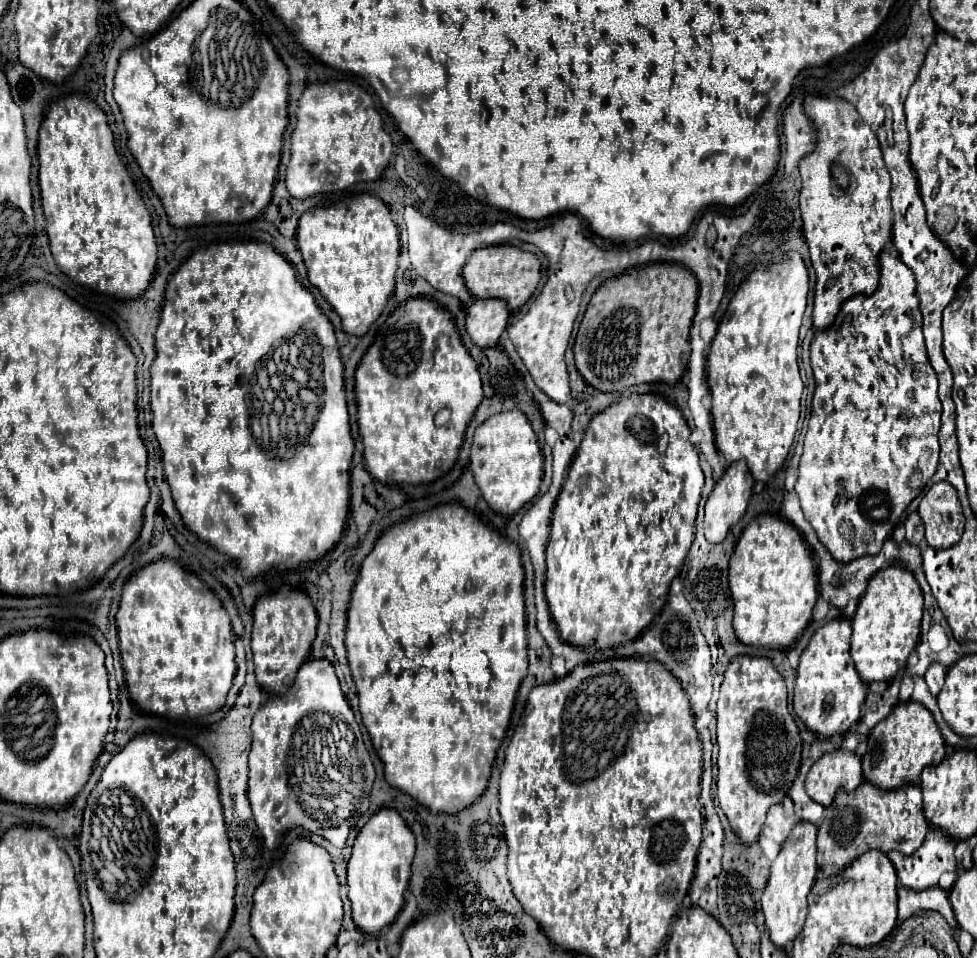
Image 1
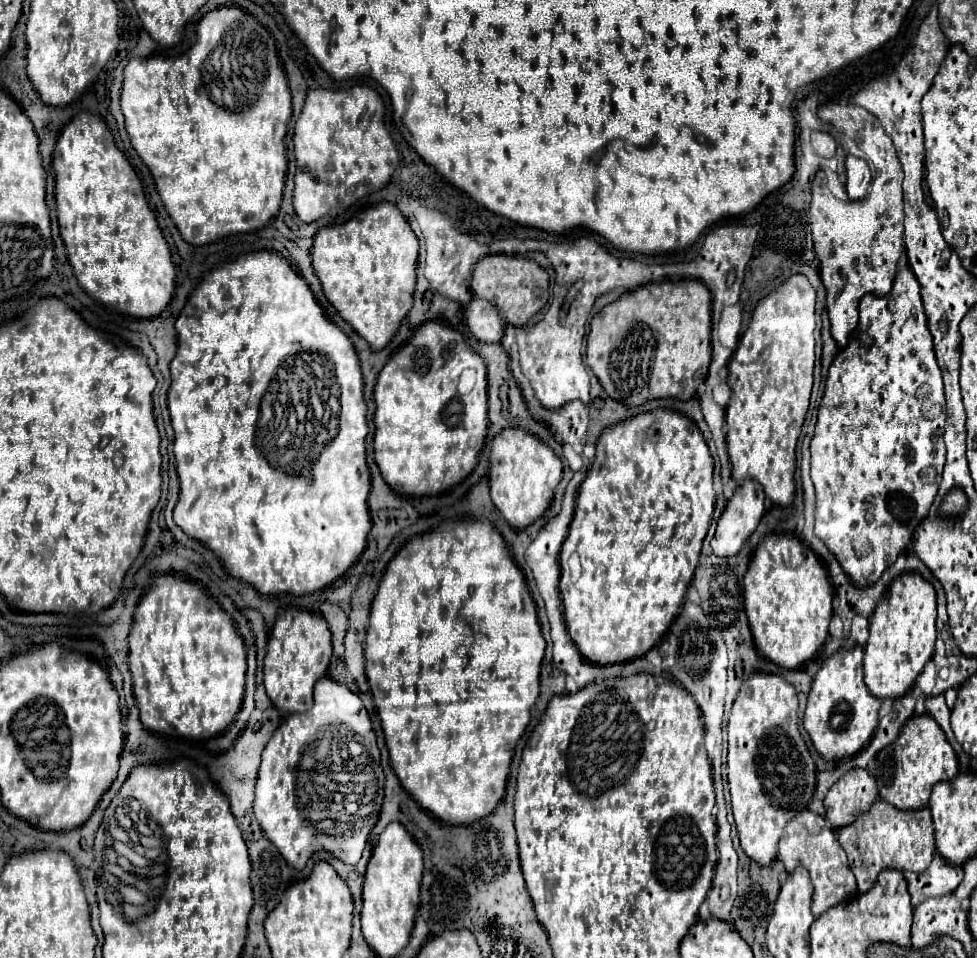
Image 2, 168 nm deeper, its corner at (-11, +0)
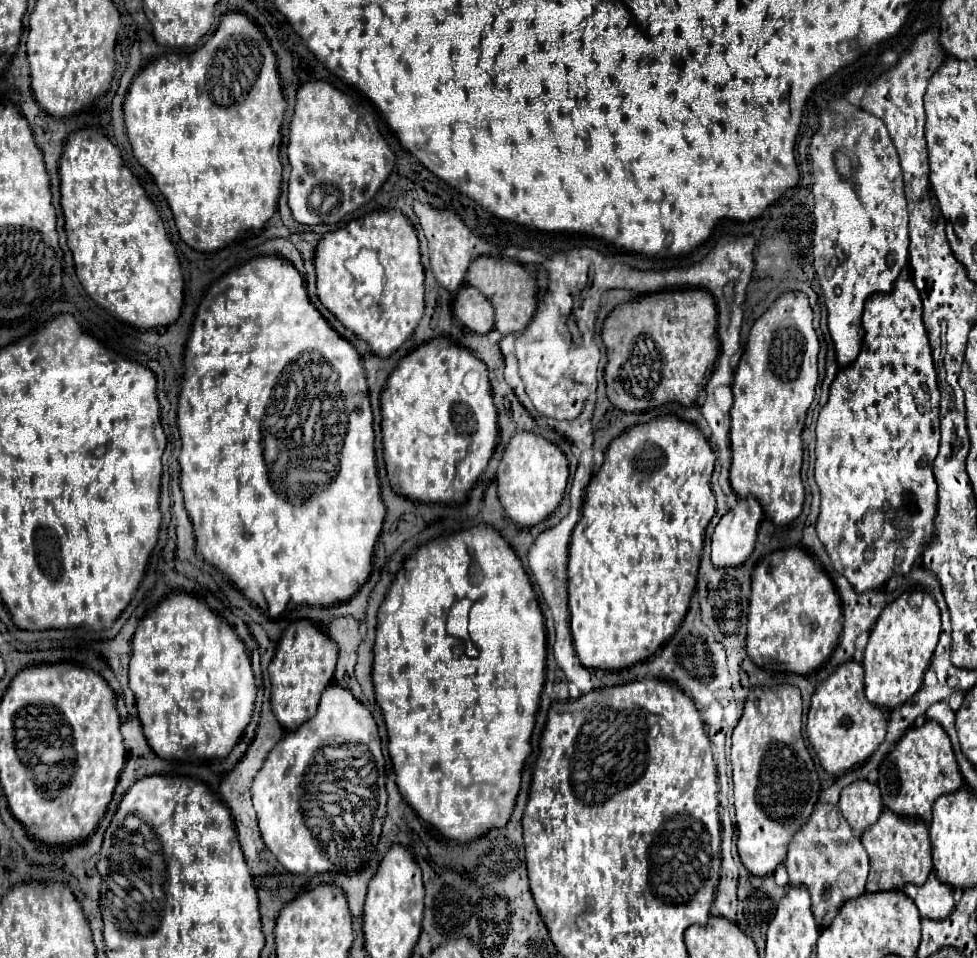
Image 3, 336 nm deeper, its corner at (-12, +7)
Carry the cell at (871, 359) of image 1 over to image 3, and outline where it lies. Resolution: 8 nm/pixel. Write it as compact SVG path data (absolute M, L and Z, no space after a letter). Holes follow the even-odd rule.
M903 269L897 277L891 293L873 293L865 301L863 311L863 345L857 355L857 359L851 363L851 367L841 367L837 371L837 377L831 383L829 389L829 401L823 405L819 419L817 419L817 447L815 447L815 481L821 489L821 513L817 519L817 535L821 543L825 545L833 567L853 585L855 591L863 593L875 587L883 587L893 575L905 575L909 573L911 565L919 559L919 551L923 551L923 543L931 539L931 519L935 515L935 495L937 495L937 483L933 477L933 461L939 451L939 389L937 389L937 371L931 357L931 347L927 339L927 329L923 325L923 307L921 307L921 295L911 279L909 269Z

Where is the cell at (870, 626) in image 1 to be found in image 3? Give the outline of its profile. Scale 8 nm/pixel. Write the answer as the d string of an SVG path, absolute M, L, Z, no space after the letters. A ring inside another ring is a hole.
M921 587L909 589L889 605L885 605L869 633L869 643L863 653L867 699L885 709L893 709L907 703L921 689L921 679L935 651L939 631L941 631L939 607L927 589ZM913 591L919 591L923 595L919 607L911 607L907 603Z

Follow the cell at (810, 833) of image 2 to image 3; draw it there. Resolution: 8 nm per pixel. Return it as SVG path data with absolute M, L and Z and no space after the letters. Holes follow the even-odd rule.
M815 805L807 823L793 835L785 859L791 885L807 885L811 893L811 911L817 927L823 929L835 917L835 911L847 901L865 893L869 859L859 843L859 833L847 827L835 805Z

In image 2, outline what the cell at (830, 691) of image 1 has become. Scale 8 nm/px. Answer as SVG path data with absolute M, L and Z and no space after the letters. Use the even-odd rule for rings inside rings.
M854 646L850 650L838 650L832 654L818 670L804 710L802 726L808 732L814 748L824 760L844 760L858 754L878 728L880 700L874 698L864 684L862 670L862 648Z

